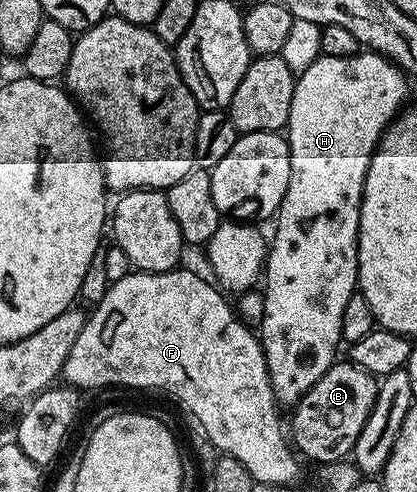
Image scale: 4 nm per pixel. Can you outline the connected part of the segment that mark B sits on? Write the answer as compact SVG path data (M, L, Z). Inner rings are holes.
M334 361L329 370L323 372L323 376L319 376L319 380L315 380L315 384L311 384L307 393L292 407L292 445L318 464L348 459L353 453L355 440L359 440L359 432L363 432L363 424L367 424L367 416L371 416L378 385L374 375L368 374L355 363Z

